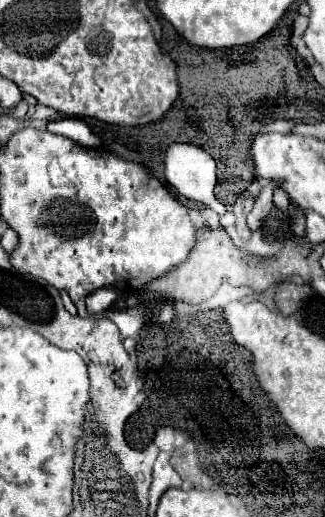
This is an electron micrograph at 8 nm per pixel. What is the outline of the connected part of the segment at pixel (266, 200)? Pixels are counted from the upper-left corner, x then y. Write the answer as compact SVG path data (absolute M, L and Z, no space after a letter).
M267 184L257 196L255 205L251 212L249 212L249 216L247 216L247 222L249 222L249 228L251 228L251 230L259 228L263 220L265 220L265 216L269 214L269 210L273 208L273 201L271 198L273 188L275 188L275 184Z

